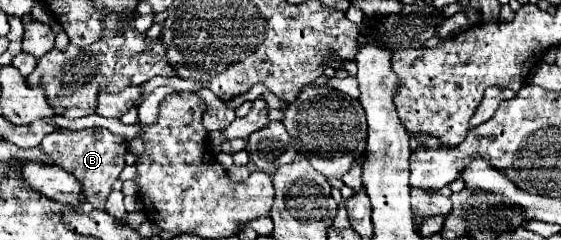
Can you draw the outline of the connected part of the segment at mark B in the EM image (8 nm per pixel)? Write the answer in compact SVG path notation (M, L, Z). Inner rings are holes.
M101 127L86 128L80 131L60 130L49 133L41 141L41 149L53 159L53 163L59 163L71 175L75 175L75 179L81 183L83 195L89 203L93 203L97 209L105 211L105 201L107 201L109 193L113 191L111 187L119 179L119 173L125 167L127 141Z

